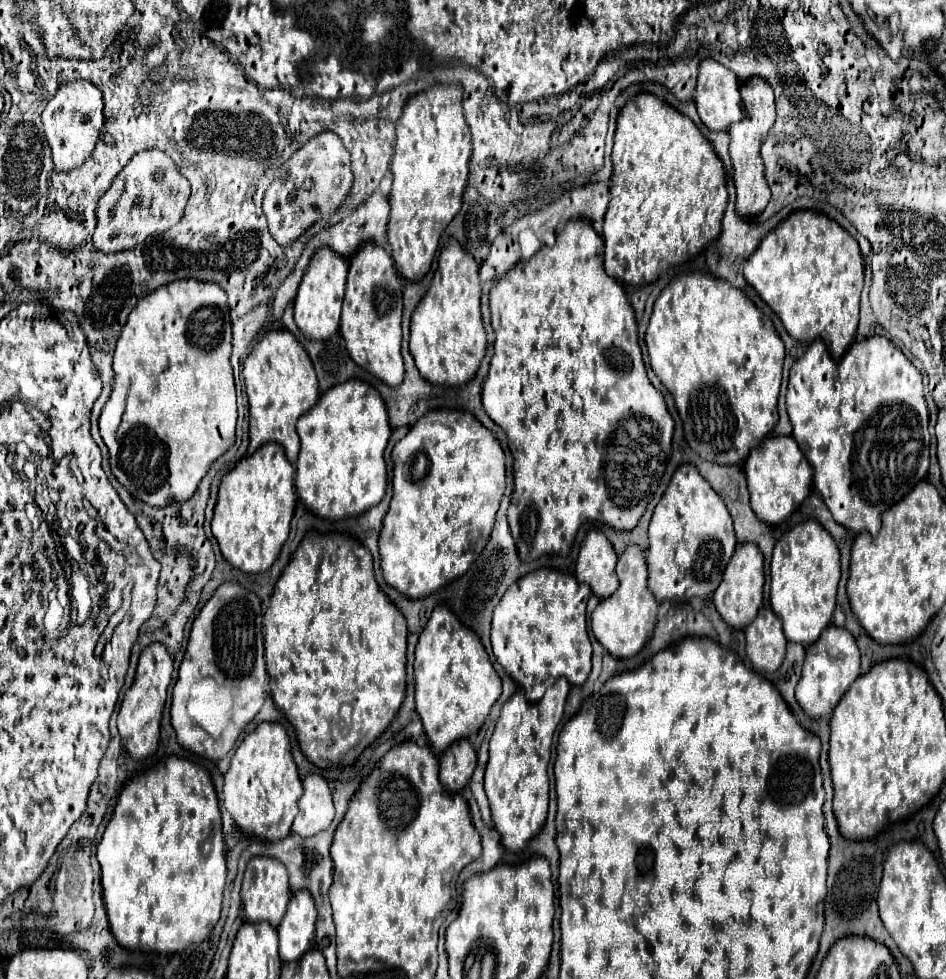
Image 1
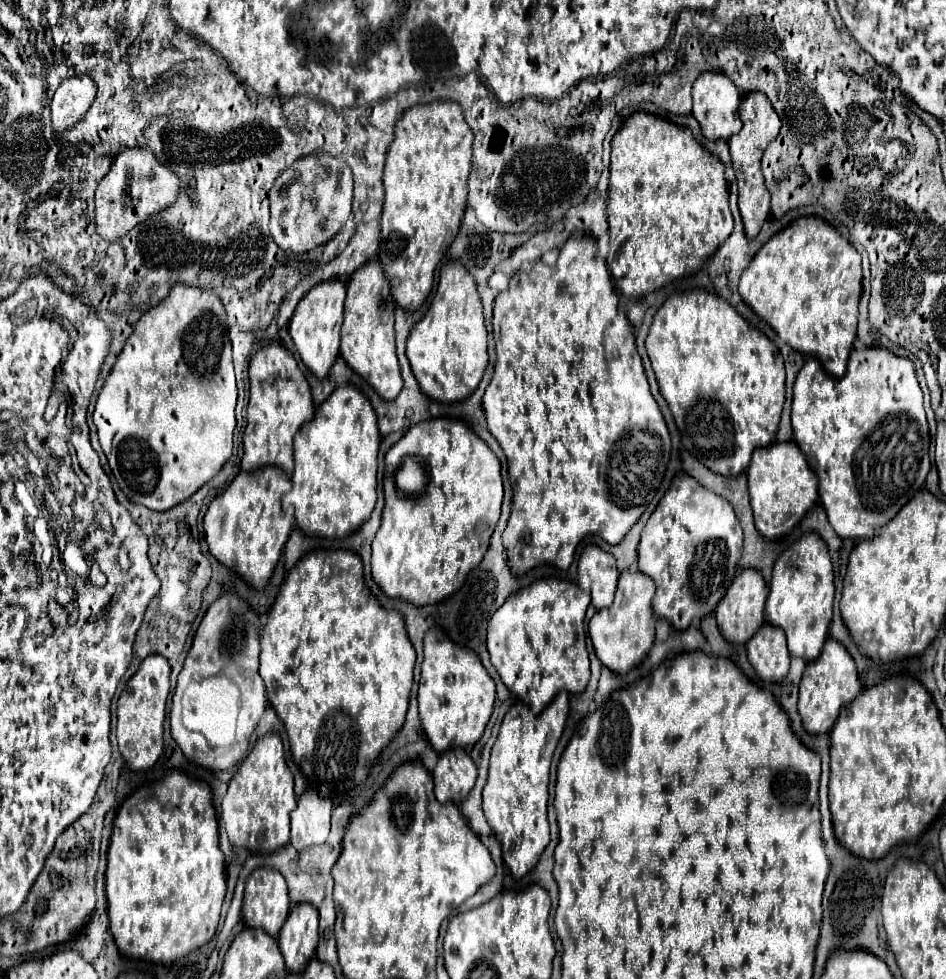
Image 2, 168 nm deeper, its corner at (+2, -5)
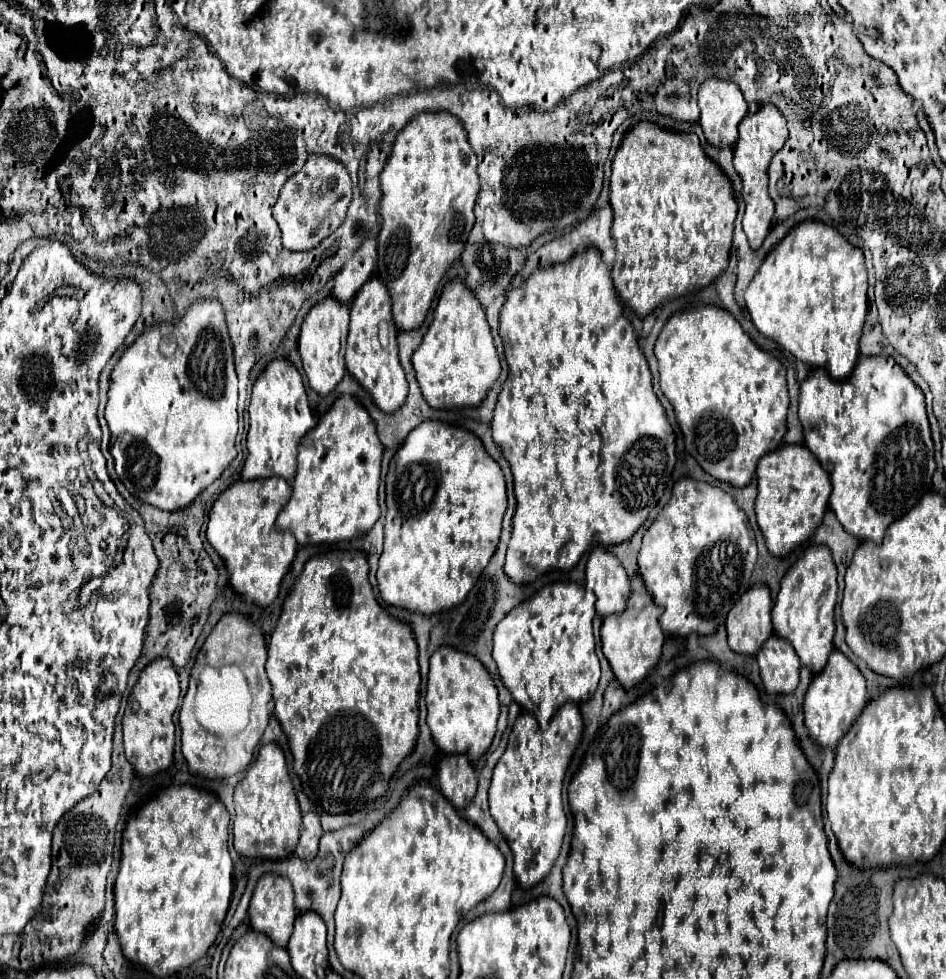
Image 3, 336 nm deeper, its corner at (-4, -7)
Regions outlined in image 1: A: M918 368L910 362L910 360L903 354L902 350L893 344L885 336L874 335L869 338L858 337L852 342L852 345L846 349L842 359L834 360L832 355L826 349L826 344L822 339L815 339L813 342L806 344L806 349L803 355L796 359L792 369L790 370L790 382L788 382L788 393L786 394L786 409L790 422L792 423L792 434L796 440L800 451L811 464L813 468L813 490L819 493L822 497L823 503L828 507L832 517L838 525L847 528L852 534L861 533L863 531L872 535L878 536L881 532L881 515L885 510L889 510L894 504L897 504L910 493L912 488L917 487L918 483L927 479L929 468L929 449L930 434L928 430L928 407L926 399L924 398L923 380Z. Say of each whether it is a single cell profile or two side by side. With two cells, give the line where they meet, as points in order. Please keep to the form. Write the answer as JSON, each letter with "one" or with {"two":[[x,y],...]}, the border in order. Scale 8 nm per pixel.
{"A":"one"}

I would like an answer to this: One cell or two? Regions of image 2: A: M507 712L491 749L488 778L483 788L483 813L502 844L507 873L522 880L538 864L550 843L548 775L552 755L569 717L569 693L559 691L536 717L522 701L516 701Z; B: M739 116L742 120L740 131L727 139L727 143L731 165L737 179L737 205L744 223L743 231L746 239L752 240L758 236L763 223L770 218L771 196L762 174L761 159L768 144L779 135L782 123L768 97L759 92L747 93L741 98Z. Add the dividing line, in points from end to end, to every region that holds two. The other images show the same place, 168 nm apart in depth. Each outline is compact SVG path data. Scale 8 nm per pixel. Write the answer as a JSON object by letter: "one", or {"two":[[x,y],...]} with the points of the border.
{"A":"one","B":"one"}

